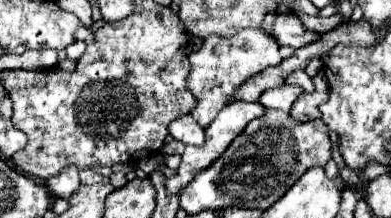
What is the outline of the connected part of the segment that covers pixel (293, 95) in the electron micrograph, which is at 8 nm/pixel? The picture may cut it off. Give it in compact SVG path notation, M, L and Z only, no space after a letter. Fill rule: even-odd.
M281 85L277 89L267 89L261 97L259 97L259 103L265 107L265 109L279 109L279 111L285 111L289 113L293 101L303 93L301 87L293 87L293 85Z

